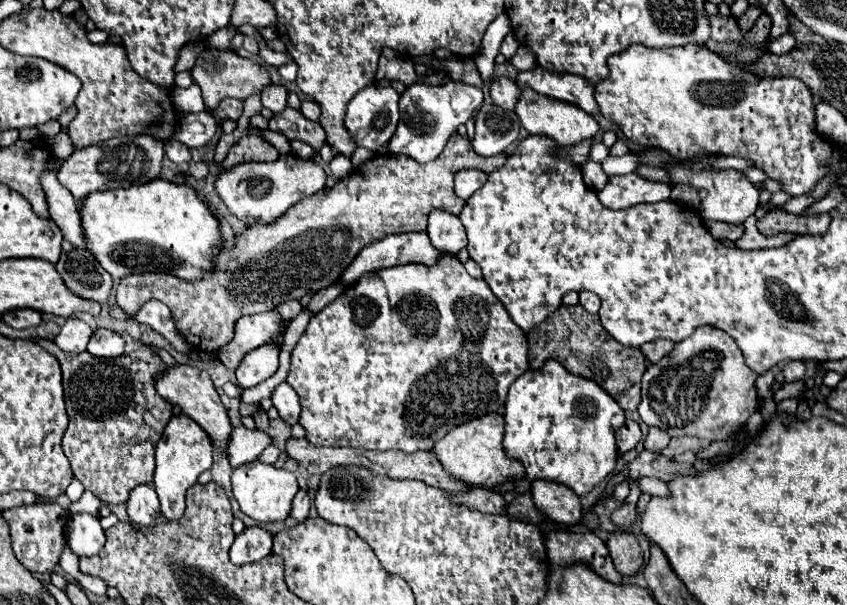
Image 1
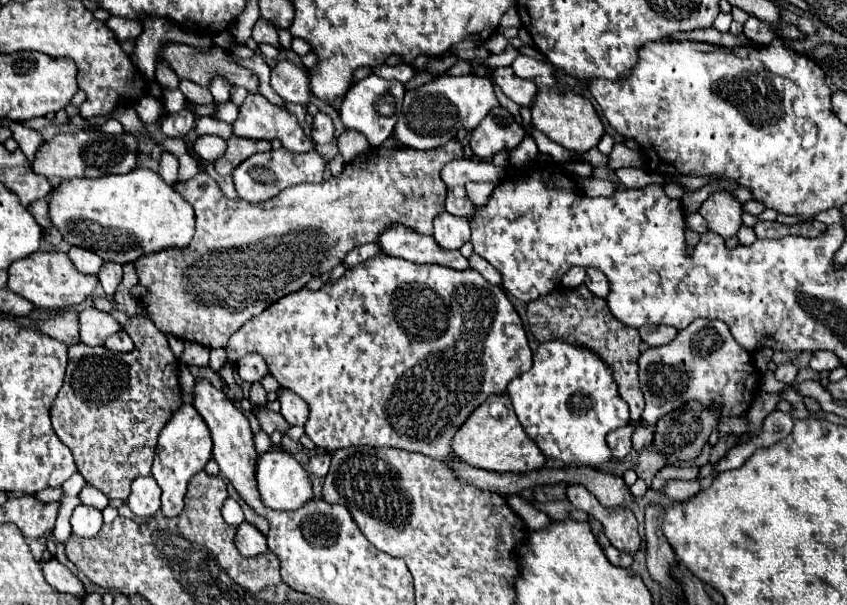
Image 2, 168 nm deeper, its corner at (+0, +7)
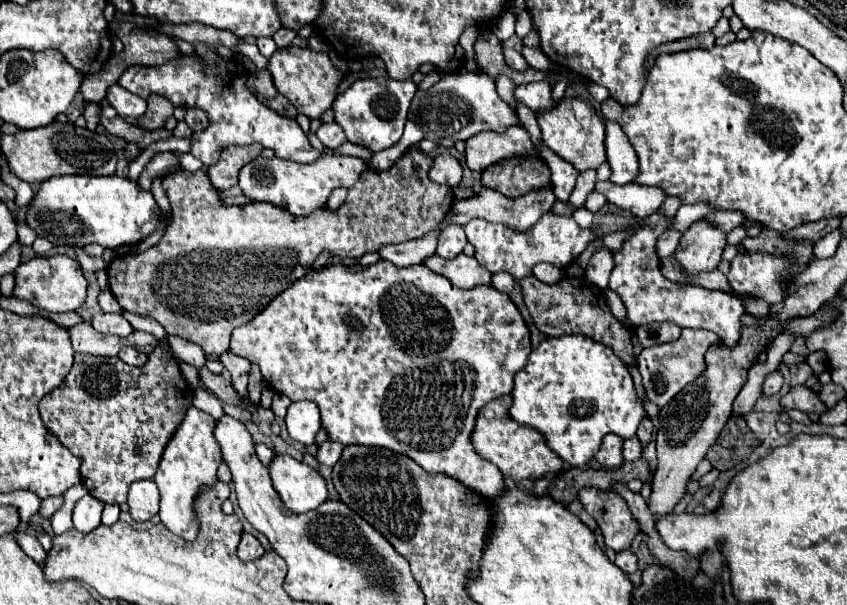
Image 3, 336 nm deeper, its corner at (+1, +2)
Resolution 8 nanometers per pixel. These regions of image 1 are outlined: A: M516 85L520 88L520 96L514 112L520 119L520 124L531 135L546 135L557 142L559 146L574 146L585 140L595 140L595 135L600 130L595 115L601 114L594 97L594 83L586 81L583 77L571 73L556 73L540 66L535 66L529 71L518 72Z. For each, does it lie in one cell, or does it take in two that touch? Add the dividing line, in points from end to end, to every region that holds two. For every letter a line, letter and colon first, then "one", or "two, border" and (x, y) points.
A: two, border (520, 88), (529, 87), (554, 99), (565, 100), (593, 116)

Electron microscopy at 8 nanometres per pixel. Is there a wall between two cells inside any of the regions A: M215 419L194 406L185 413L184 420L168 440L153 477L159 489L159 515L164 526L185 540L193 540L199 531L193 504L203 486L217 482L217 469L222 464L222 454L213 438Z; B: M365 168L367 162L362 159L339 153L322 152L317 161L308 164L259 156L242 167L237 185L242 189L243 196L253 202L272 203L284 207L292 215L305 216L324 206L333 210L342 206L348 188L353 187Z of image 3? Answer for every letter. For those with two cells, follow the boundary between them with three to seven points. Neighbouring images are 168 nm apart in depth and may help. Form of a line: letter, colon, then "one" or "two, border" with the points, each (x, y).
A: one
B: two, border (347, 189), (344, 187), (335, 188), (327, 196), (326, 205)

